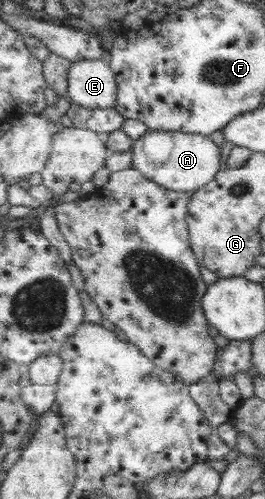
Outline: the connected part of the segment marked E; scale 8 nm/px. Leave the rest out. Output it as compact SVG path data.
M108 60L69 63L67 95L71 102L90 109L118 108L118 82Z

